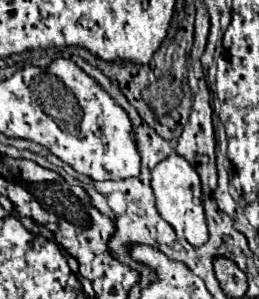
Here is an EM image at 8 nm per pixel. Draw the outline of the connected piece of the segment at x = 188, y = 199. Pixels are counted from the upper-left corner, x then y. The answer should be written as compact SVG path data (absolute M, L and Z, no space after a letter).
M170 155L152 169L152 189L156 195L156 209L160 217L172 225L176 235L180 239L186 239L192 247L204 245L208 241L208 227L204 219L204 207L200 201L202 189L196 169L184 157Z

